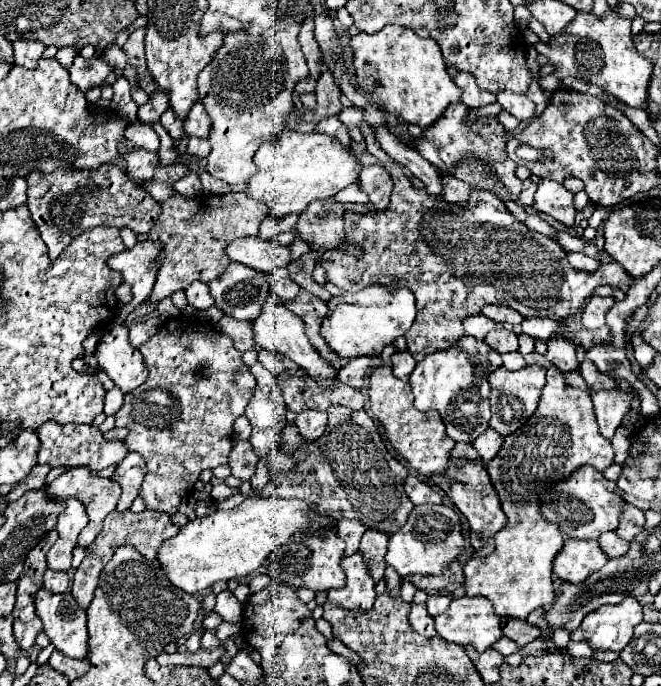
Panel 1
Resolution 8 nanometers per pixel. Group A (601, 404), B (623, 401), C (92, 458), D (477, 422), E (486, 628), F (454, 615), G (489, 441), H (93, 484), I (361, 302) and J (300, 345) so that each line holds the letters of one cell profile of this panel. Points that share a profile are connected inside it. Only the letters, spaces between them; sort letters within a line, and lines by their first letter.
A B
C
D
E F
G
H
I
J

